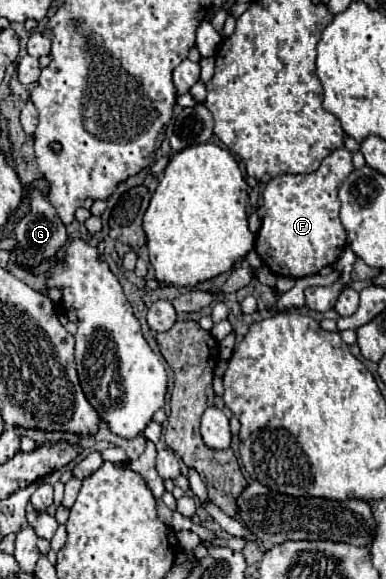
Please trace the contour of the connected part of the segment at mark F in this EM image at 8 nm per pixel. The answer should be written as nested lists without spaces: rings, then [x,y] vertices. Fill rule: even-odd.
[[[342,147],[332,151],[314,173],[284,173],[266,183],[262,193],[266,217],[262,219],[254,249],[274,275],[294,279],[314,275],[340,257],[346,247],[346,231],[338,217],[338,189],[352,171],[352,153]]]

